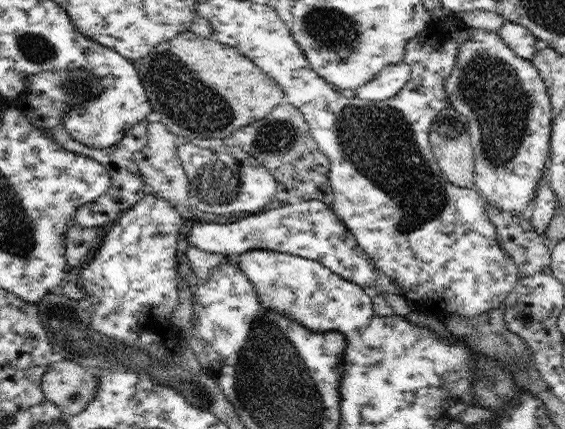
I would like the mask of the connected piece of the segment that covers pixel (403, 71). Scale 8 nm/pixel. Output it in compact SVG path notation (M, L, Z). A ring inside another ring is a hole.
M402 62L388 65L379 71L371 82L355 90L356 96L365 100L384 101L394 97L411 76L411 68Z

